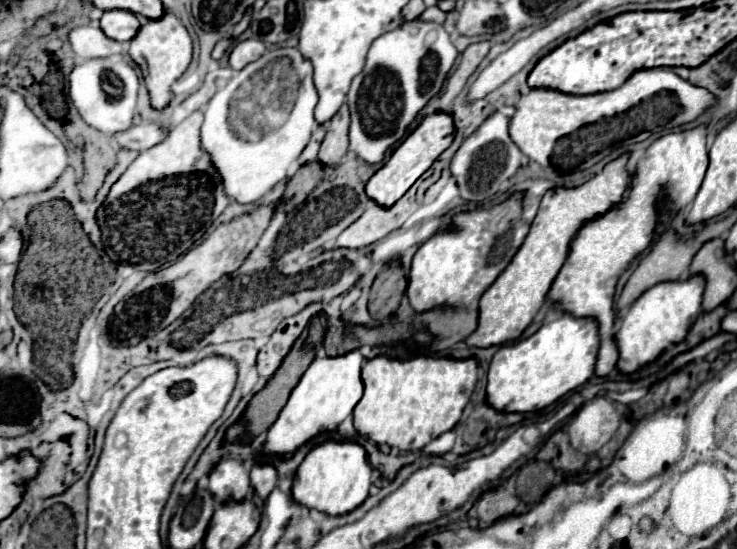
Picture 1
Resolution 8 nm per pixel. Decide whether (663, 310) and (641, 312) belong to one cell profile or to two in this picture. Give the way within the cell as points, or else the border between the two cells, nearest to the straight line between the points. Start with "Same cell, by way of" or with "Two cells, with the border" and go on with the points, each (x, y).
Same cell, by way of (652, 314)

